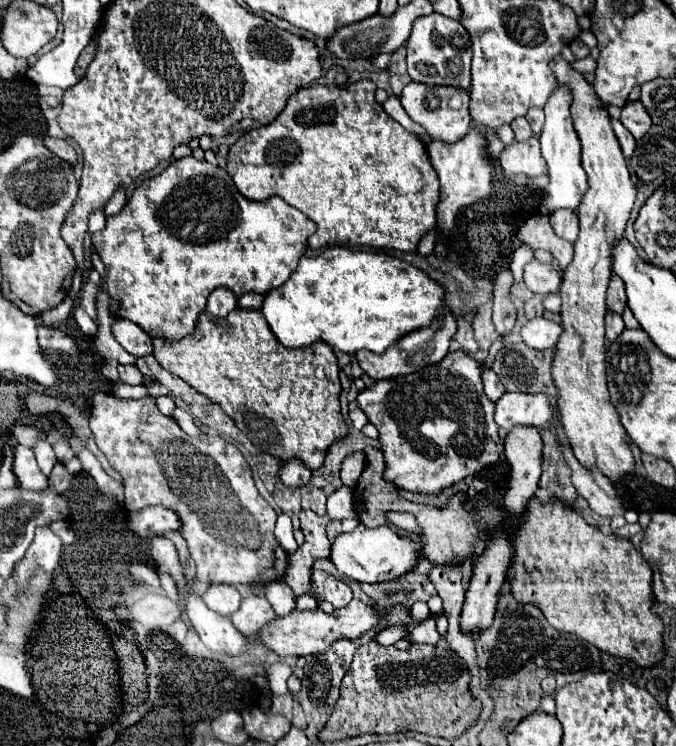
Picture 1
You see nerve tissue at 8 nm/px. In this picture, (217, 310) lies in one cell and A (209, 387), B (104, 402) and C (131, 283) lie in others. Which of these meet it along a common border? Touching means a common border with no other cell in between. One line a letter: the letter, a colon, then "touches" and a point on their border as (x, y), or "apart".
A: touches (226, 315)
B: apart
C: touches (217, 289)

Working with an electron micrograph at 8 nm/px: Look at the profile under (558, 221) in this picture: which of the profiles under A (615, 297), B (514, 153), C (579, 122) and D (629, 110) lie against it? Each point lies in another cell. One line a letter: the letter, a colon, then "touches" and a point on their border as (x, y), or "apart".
A: apart
B: apart
C: touches (578, 226)
D: apart

